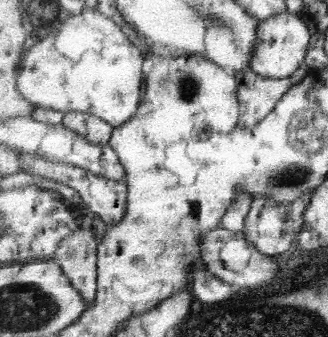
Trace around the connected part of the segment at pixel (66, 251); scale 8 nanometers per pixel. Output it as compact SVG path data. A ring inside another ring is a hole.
M80 226L64 238L52 256L90 304L97 298L98 246L94 231Z

